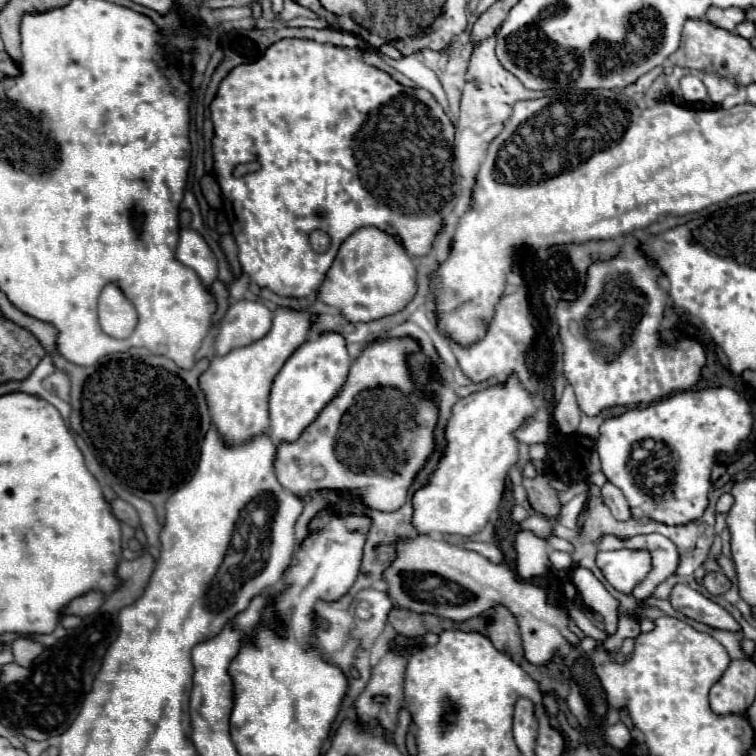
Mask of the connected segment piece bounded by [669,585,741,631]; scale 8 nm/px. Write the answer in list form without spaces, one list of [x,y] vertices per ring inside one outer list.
[[[675,585],[671,589],[669,601],[673,605],[675,611],[701,621],[705,625],[711,625],[715,629],[727,629],[727,631],[739,631],[739,623],[717,603],[713,603],[711,599],[703,597],[701,593],[697,593],[695,589],[687,587],[687,585]]]

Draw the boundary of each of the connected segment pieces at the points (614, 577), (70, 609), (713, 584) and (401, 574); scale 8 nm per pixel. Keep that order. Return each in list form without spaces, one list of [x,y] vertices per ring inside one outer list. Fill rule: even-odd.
[[[645,549],[599,551],[597,567],[613,589],[629,595],[651,571],[651,555]]]
[[[89,591],[77,599],[73,599],[69,605],[65,605],[61,609],[63,615],[79,615],[79,617],[85,617],[85,615],[91,615],[95,613],[101,603],[105,601],[105,595],[101,591]]]
[[[721,571],[707,573],[707,575],[705,575],[703,585],[707,587],[707,591],[709,591],[711,595],[723,595],[723,593],[725,593],[725,591],[731,587],[729,579],[727,579],[727,577],[725,577]]]
[[[415,535],[395,541],[397,559],[383,571],[385,591],[393,605],[415,613],[431,613],[451,621],[467,621],[491,607],[505,605],[521,625],[525,657],[533,665],[547,665],[555,657],[567,659],[579,645],[579,637],[569,629],[567,611],[547,603],[541,587],[521,581],[505,561],[493,563],[487,557],[459,545]]]

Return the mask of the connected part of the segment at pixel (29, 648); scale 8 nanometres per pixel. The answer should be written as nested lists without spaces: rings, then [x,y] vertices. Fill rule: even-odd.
[[[19,637],[19,639],[15,639],[15,643],[13,643],[15,663],[19,663],[19,665],[23,665],[23,667],[29,667],[29,663],[31,663],[39,653],[41,653],[39,643],[33,641],[33,639]]]

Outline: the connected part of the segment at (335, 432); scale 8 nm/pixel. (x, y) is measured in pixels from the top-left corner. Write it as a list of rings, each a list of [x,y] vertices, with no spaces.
[[[389,337],[369,343],[353,361],[343,391],[319,413],[319,417],[303,431],[295,443],[281,443],[275,459],[275,475],[279,483],[295,495],[331,489],[339,495],[351,493],[363,505],[377,511],[397,511],[405,501],[417,473],[435,451],[435,427],[439,421],[439,401],[425,397],[413,383],[409,355],[421,347],[413,337]]]

